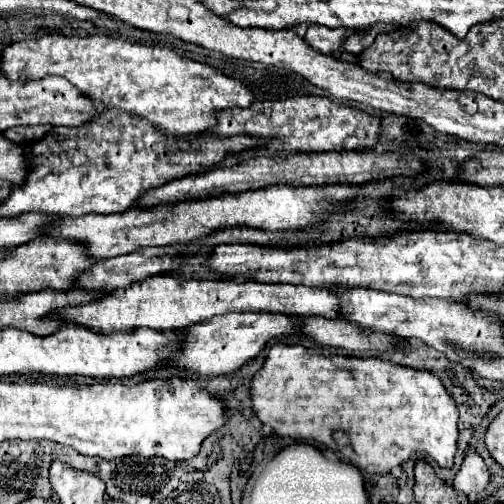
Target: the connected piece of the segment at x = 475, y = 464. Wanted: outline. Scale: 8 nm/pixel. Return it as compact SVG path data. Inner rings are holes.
M470 448L464 454L462 466L454 478L454 488L464 492L468 498L476 498L486 488L488 478L490 478L490 472L488 472L484 460L480 458L480 454L474 448Z

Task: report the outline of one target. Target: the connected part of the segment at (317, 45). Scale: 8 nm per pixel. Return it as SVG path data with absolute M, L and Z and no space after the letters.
M312 24L312 26L308 26L308 30L304 34L304 40L314 50L318 50L322 54L332 54L332 52L336 52L336 50L342 48L342 42L350 34L352 32L350 30L344 30L344 28L326 28L326 26Z

